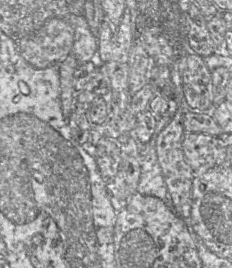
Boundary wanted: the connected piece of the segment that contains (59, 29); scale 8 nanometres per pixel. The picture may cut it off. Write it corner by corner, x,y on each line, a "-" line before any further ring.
65,18
47,21
32,35
18,41
23,58
33,67
44,69
58,65
72,54
74,29

